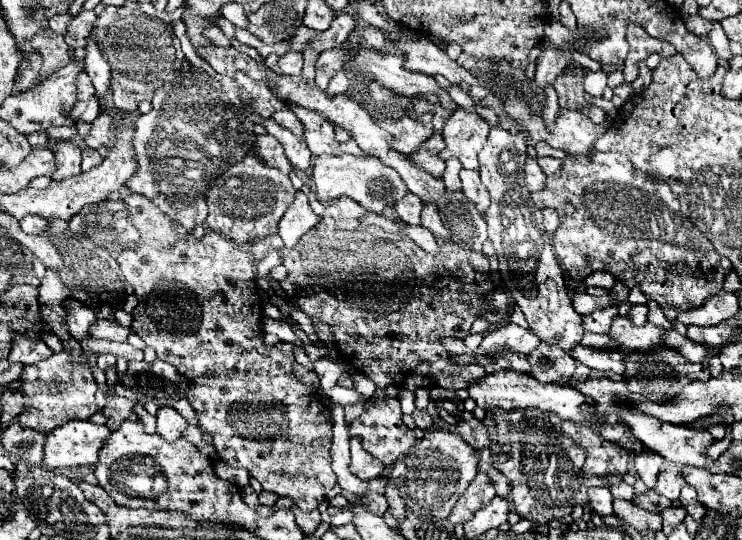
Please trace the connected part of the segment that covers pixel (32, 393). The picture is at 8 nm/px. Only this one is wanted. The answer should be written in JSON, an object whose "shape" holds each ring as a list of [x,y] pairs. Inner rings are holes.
{"shape":[[[62,351],[54,353],[52,357],[40,363],[24,367],[20,381],[22,393],[28,395],[28,405],[22,409],[18,417],[22,425],[28,425],[40,433],[48,433],[74,418],[86,421],[98,411],[94,403],[94,393],[98,385],[94,381],[92,371],[88,369],[88,365],[72,365],[70,359],[72,355],[68,351]]]}

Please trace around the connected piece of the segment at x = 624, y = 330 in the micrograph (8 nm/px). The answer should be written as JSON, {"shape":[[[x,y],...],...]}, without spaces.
{"shape":[[[614,317],[608,337],[612,341],[616,341],[616,347],[606,349],[606,351],[618,351],[622,355],[626,355],[628,351],[646,351],[652,345],[660,343],[660,333],[664,333],[666,329],[652,325],[650,321],[642,327],[634,325],[628,317]]]}

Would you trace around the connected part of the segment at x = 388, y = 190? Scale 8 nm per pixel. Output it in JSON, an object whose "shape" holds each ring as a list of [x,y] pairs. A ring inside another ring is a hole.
{"shape":[[[320,155],[314,157],[314,167],[312,167],[312,183],[314,183],[314,193],[320,203],[338,199],[338,197],[352,197],[356,203],[360,203],[368,213],[382,215],[386,207],[394,207],[396,201],[400,201],[406,193],[408,187],[394,171],[392,167],[380,163],[376,157],[370,155]]]}

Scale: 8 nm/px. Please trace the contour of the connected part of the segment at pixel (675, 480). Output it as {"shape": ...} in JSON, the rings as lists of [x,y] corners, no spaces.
{"shape":[[[662,471],[654,491],[660,495],[666,495],[670,501],[676,501],[680,495],[680,483],[684,485],[684,479],[680,481],[680,475],[674,475],[672,471]]]}

